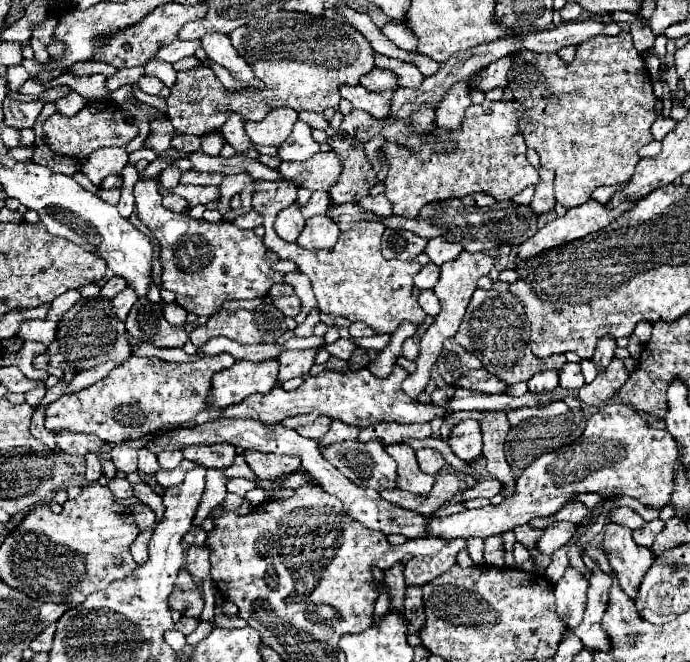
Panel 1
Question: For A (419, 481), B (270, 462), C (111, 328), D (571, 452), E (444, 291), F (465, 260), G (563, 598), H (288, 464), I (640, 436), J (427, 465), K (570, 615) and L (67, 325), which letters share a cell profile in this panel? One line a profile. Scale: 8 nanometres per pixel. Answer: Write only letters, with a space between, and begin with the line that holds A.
A
B H
C L
D I
E F
G K
J

